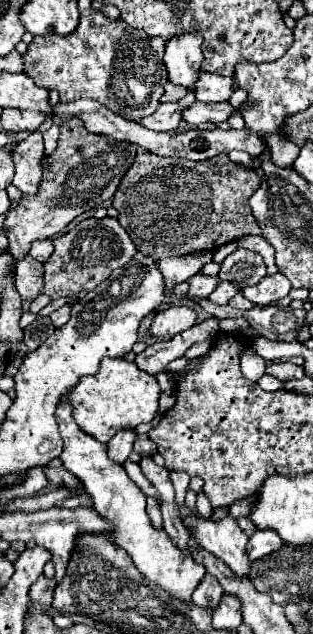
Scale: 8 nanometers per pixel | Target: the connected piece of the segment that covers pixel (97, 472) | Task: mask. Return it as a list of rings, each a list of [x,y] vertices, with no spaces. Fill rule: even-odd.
[[[64,396],[62,402],[58,402],[56,420],[60,424],[60,436],[64,440],[64,450],[60,454],[62,466],[70,470],[78,480],[82,480],[86,492],[92,496],[94,510],[114,524],[116,544],[132,556],[136,568],[144,574],[148,582],[154,582],[156,586],[160,586],[162,590],[166,590],[182,602],[192,602],[192,590],[198,586],[206,570],[200,564],[196,564],[190,554],[178,550],[164,532],[164,528],[154,528],[150,524],[150,518],[146,514],[144,492],[130,480],[124,466],[112,462],[106,456],[106,444],[80,430],[80,426],[72,418],[72,404],[68,396]]]

